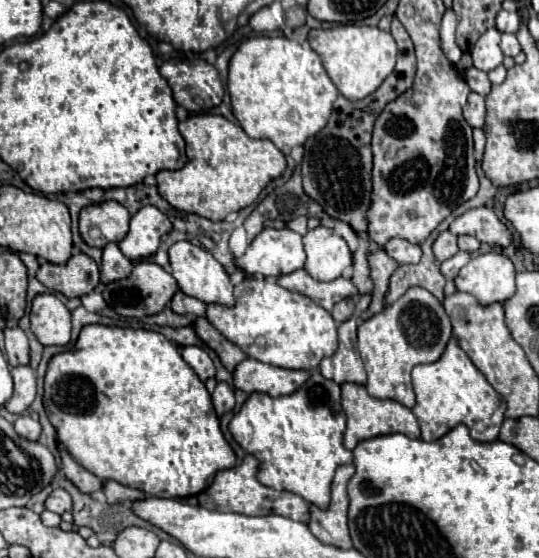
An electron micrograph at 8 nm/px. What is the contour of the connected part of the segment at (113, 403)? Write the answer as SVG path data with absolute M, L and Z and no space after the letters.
M88 324L80 330L76 346L82 346L82 348L60 352L48 362L48 370L46 370L46 378L44 378L44 408L46 408L50 424L58 432L58 440L66 446L70 456L74 456L74 460L78 460L78 464L82 464L86 470L94 472L102 480L116 480L124 486L138 488L146 496L186 498L186 496L200 494L210 484L210 480L214 480L216 472L232 468L236 464L236 456L234 456L230 444L224 440L222 430L218 426L218 416L214 412L211 395L208 394L206 386L200 382L200 378L194 374L194 370L182 360L179 346L176 346L174 342L164 338L160 332L152 332L152 330Z

